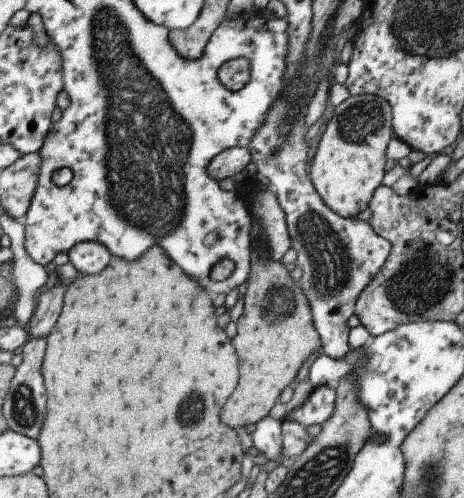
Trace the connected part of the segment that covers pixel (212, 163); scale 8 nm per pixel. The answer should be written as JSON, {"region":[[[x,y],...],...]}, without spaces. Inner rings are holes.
{"region":[[[231,147],[211,158],[206,164],[205,172],[214,181],[231,178],[243,171],[250,160],[251,157],[245,147]]]}

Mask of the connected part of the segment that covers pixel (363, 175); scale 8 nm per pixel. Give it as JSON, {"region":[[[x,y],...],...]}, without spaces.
{"region":[[[350,95],[334,106],[333,116],[322,135],[309,166],[309,178],[320,199],[335,214],[353,219],[368,208],[385,168],[386,146],[393,136],[391,107],[380,96]]]}

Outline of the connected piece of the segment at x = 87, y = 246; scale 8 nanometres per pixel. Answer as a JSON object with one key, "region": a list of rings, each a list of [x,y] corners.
{"region":[[[83,241],[74,244],[68,250],[68,261],[81,275],[94,275],[107,266],[111,258],[107,248],[95,241]]]}

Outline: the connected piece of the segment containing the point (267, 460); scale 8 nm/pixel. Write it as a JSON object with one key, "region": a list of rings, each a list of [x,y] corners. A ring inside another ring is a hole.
{"region":[[[263,417],[256,422],[255,430],[251,435],[253,448],[257,450],[259,460],[267,465],[275,465],[276,458],[281,452],[280,420]]]}

